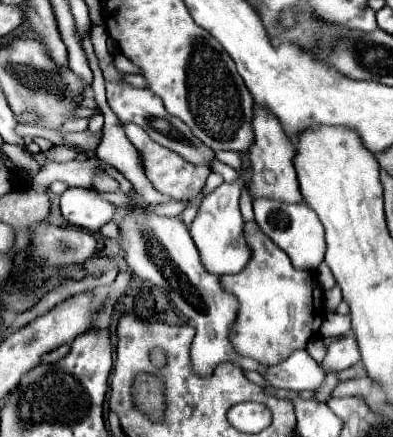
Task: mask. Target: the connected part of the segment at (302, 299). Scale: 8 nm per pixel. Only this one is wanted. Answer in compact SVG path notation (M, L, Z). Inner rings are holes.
M245 223L245 239L251 247L251 261L241 273L221 277L221 285L239 299L239 317L233 325L231 343L239 355L263 365L275 365L317 335L323 323L323 291L313 273L295 269L287 253L281 251L257 223Z

